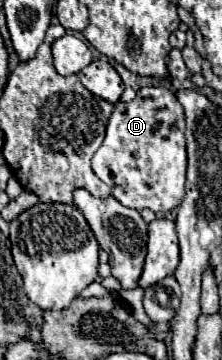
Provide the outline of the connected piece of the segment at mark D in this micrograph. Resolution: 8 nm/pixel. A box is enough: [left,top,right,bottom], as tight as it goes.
[93,86,185,214]

